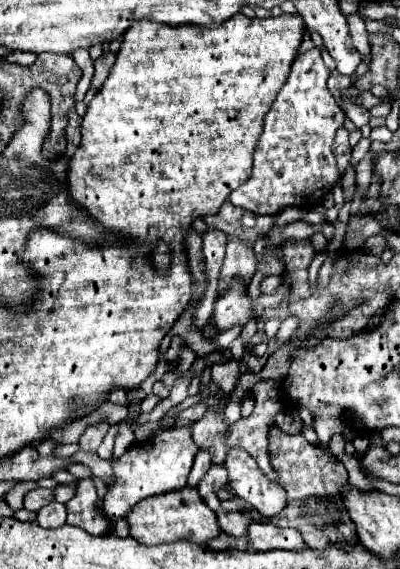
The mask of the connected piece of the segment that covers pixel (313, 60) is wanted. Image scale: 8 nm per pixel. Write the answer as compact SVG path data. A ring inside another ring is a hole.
M319 47L295 59L287 83L265 115L263 133L255 147L253 173L247 183L229 195L235 207L265 215L291 205L309 207L331 191L339 179L339 169L331 153L331 135L343 125L345 115L327 89L327 77L329 69L321 59Z

